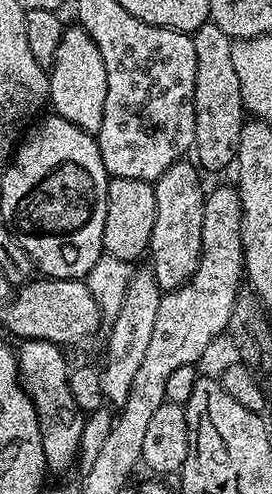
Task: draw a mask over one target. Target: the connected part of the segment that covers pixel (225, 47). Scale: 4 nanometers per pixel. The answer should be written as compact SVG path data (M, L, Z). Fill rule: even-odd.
M212 21L192 32L191 38L195 45L195 137L192 150L197 151L196 162L206 172L221 171L228 163L230 166L236 160L241 130L247 122L247 112L239 89L239 76L231 61L234 40Z

